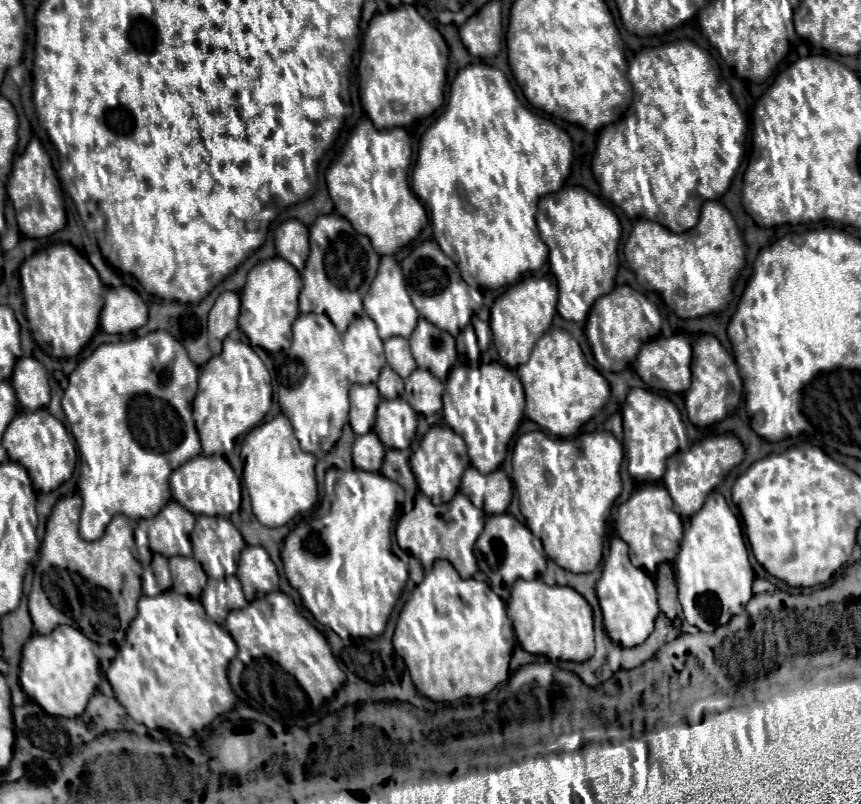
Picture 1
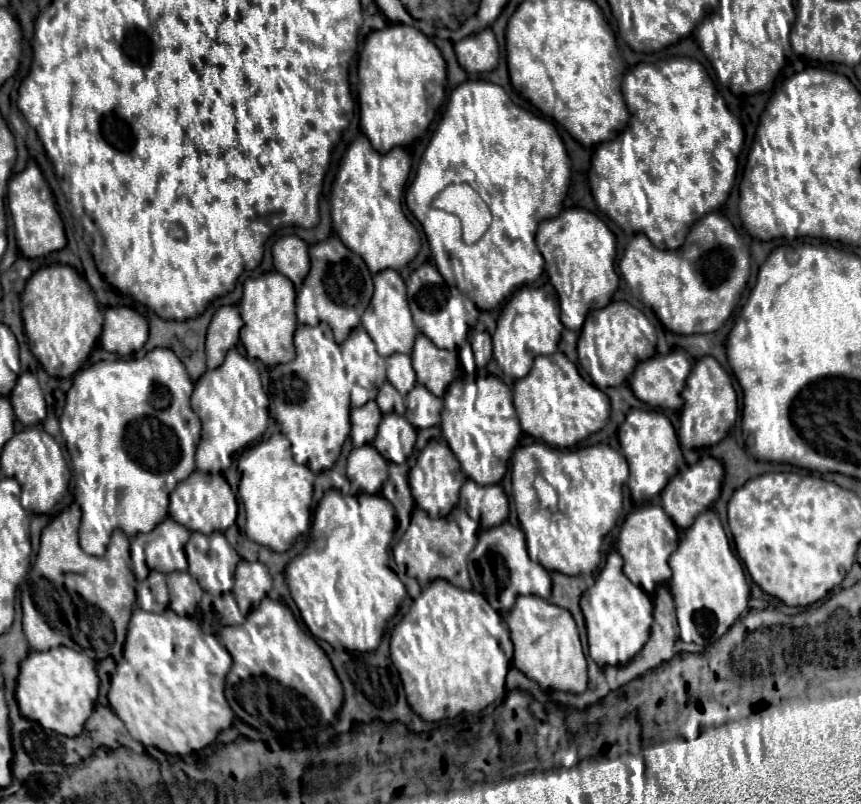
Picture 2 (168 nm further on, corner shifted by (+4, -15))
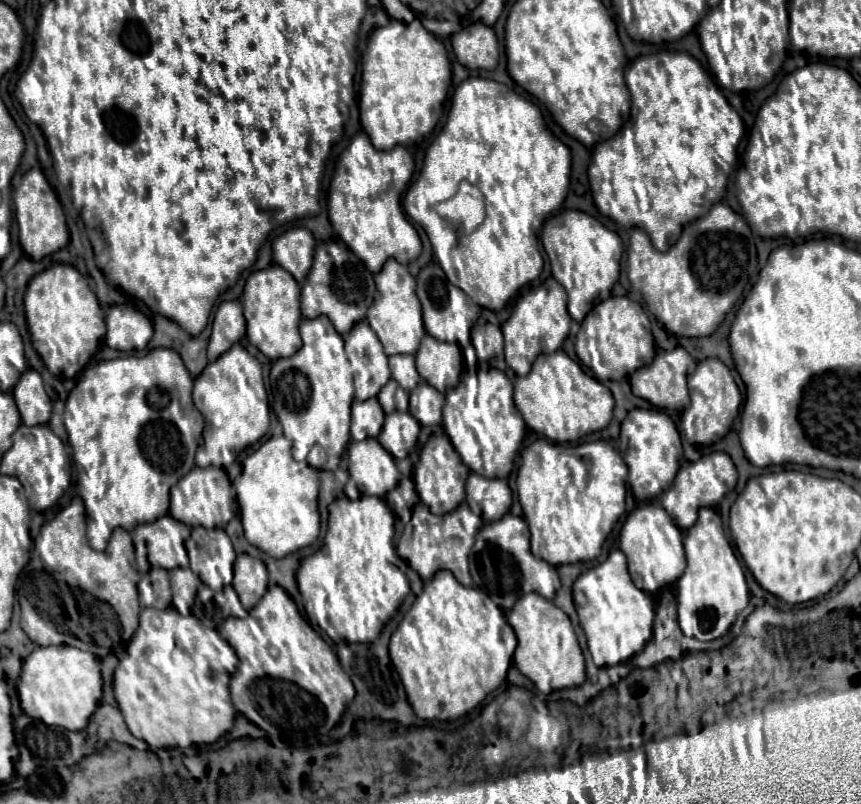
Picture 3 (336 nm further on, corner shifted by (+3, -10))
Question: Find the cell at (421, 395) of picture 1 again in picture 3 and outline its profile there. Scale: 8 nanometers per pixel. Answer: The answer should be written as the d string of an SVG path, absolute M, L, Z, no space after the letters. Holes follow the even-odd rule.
M419 382L409 394L409 414L417 418L423 426L439 424L443 414L445 396L439 390L433 390L427 382Z

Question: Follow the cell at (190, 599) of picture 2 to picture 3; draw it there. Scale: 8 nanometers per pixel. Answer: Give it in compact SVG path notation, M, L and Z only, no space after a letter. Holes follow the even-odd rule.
M177 568L169 572L171 578L171 592L173 592L173 606L179 610L179 614L189 616L191 604L195 602L197 590L201 586L201 580L197 574L193 574L189 568Z

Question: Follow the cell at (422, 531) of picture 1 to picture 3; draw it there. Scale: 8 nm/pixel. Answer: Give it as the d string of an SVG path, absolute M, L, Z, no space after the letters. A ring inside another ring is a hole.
M419 502L413 508L413 516L403 530L403 536L396 546L396 551L403 560L409 562L409 566L423 580L429 580L437 570L451 570L453 576L463 586L471 586L473 580L469 574L469 553L482 524L481 517L472 512L466 503L461 504L447 516L437 518L435 514L429 512L425 504Z

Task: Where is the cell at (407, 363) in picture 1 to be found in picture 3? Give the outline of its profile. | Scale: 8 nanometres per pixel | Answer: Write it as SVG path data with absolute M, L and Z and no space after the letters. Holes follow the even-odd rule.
M411 354L389 356L389 368L391 368L393 378L399 382L399 386L405 388L407 392L413 390L413 386L417 386L417 382L421 380Z

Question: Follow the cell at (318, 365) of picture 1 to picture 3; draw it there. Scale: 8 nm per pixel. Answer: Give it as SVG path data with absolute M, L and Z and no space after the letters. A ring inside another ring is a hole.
M319 316L315 320L303 320L299 326L303 348L289 356L275 360L271 366L271 394L273 394L273 410L283 426L285 438L293 442L293 458L307 460L311 448L321 446L325 450L325 470L337 470L339 458L349 442L349 422L351 422L351 406L355 398L353 368L345 352L344 340L341 334L333 328L329 318Z

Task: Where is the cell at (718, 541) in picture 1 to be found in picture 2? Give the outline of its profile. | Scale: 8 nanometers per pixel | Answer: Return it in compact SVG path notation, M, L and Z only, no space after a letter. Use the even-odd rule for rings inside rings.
M708 509L696 517L696 523L684 531L684 537L678 545L678 549L670 557L670 567L672 567L672 579L670 579L670 593L674 597L676 613L678 613L678 627L680 627L680 637L684 643L696 643L696 645L712 645L718 641L740 617L744 609L748 609L748 597L750 589L744 577L744 569L736 555L730 549L730 541L722 529L722 523L716 515L716 511Z

